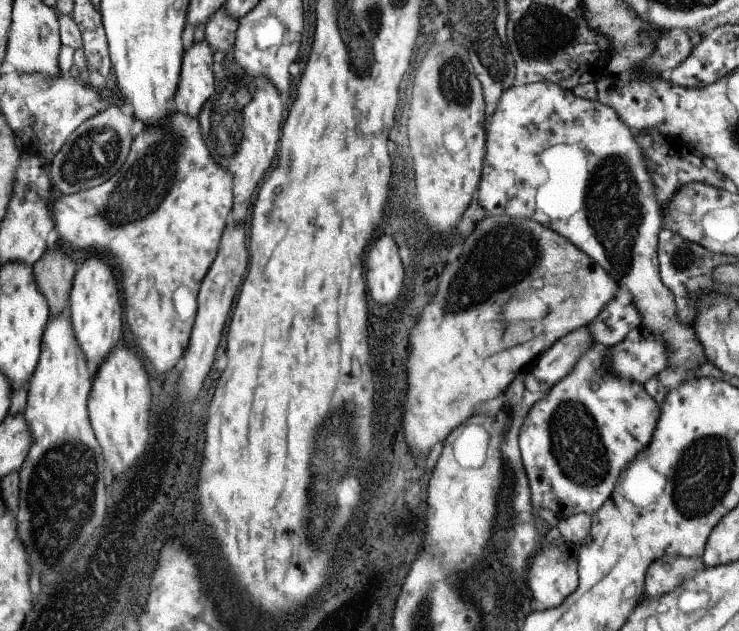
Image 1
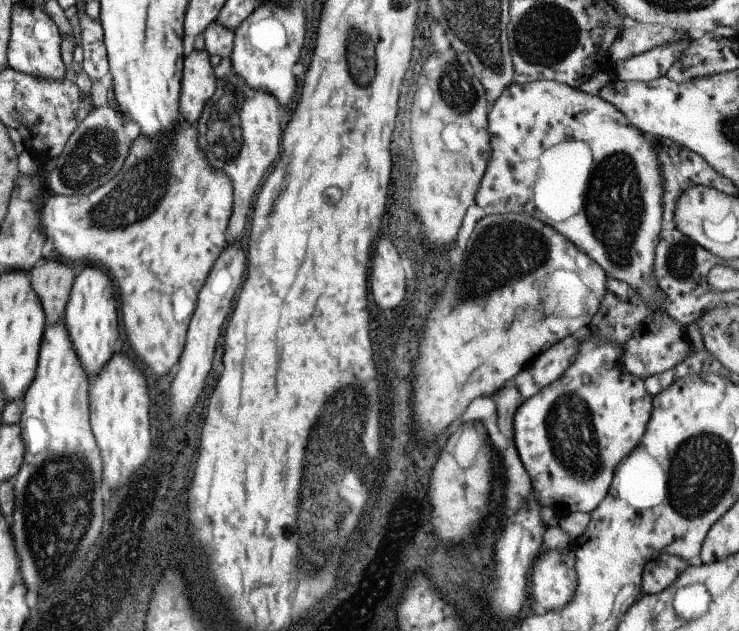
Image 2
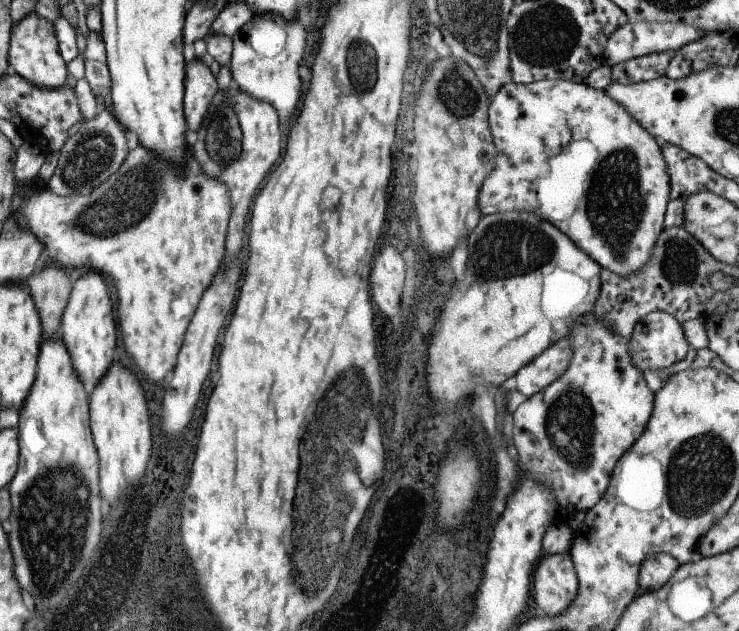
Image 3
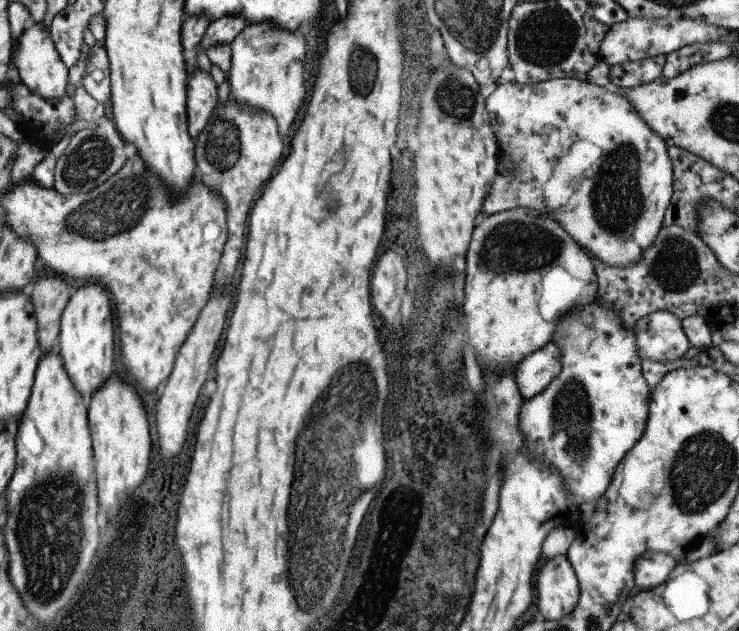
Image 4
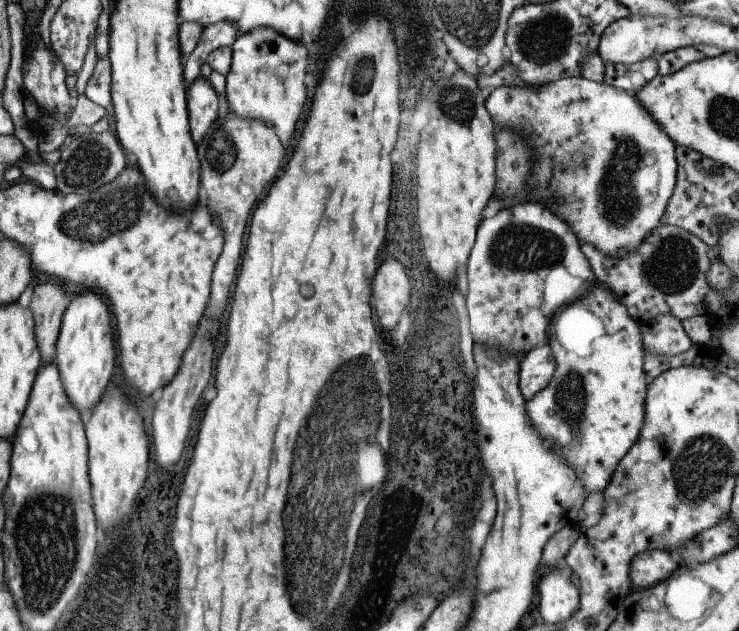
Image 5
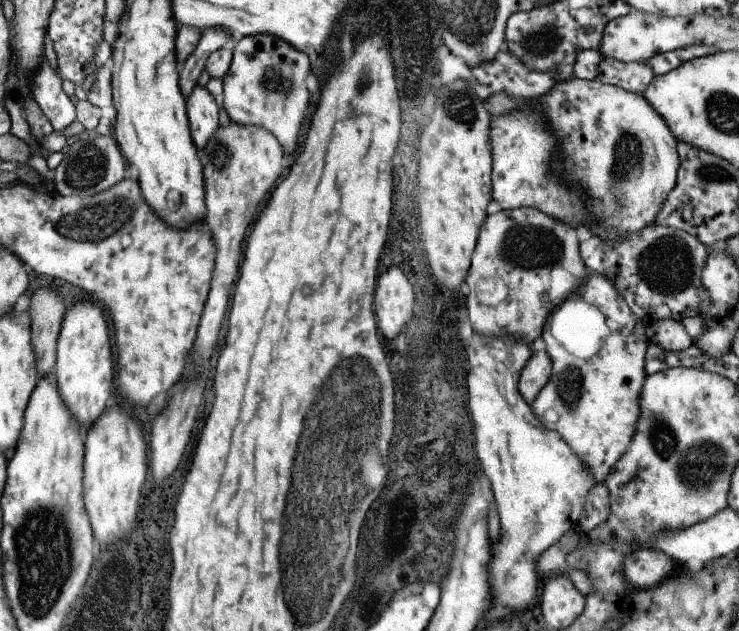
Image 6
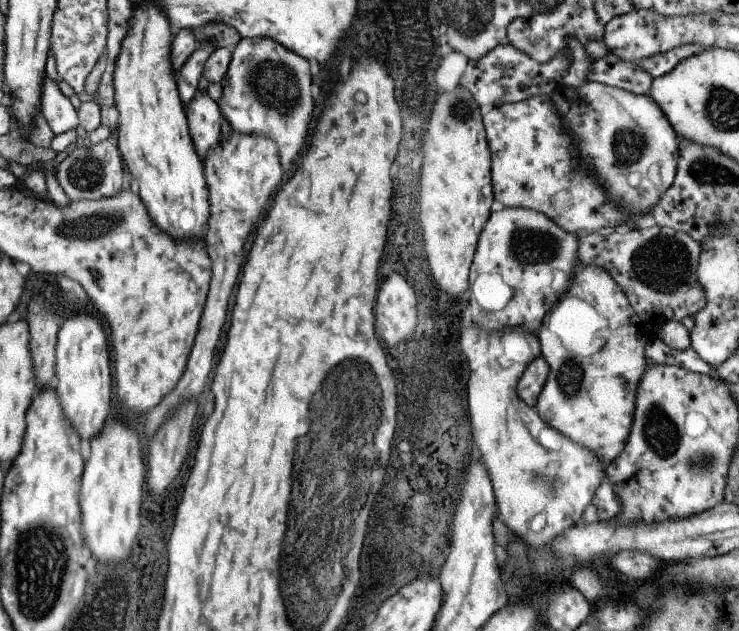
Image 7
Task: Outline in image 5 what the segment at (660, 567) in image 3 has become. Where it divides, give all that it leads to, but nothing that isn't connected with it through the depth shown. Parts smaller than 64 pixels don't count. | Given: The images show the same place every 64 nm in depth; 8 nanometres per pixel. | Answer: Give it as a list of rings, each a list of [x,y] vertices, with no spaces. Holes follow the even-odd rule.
[[[644,550],[629,561],[628,577],[633,586],[646,589],[662,583],[675,569],[673,554],[664,550]]]

